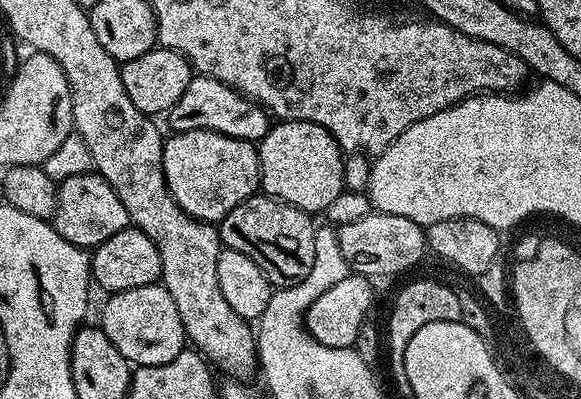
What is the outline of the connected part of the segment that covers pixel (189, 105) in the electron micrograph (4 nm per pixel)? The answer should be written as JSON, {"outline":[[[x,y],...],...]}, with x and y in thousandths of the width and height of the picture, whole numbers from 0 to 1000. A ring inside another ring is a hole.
{"outline":[[[329,188],[324,226],[310,236],[310,256],[303,256],[291,276],[294,333],[324,326],[372,326],[379,336],[392,336],[415,351],[451,351],[468,316],[468,293],[442,251],[429,251],[403,221],[394,221],[363,190]]]}

